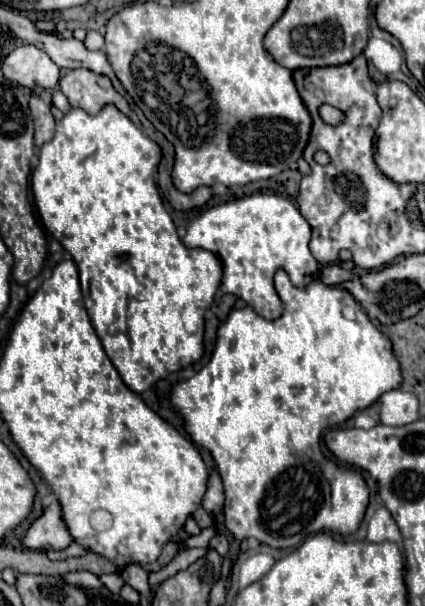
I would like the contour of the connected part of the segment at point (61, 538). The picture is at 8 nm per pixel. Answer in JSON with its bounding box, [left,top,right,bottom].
[22,502,72,550]

